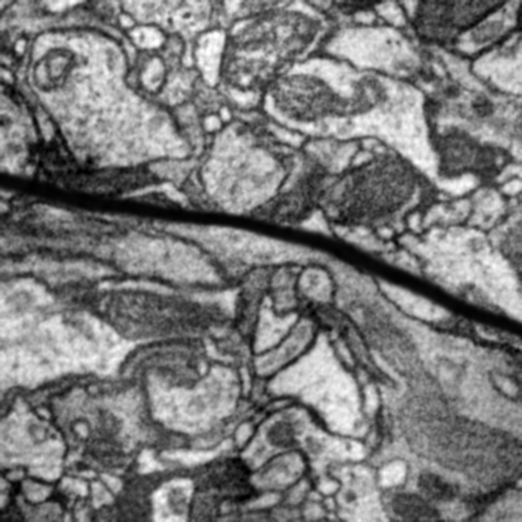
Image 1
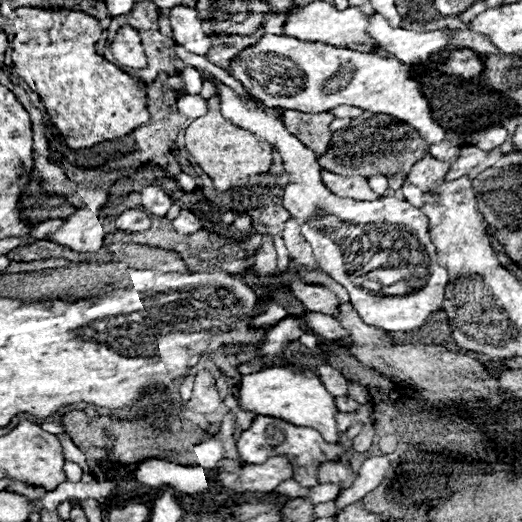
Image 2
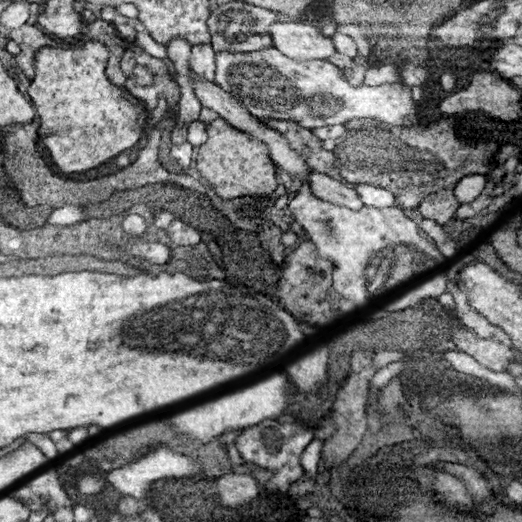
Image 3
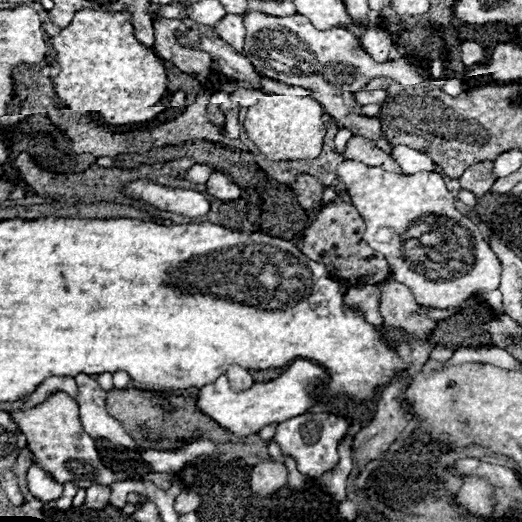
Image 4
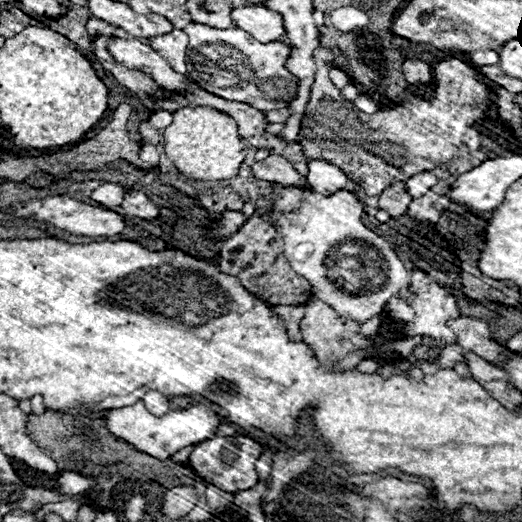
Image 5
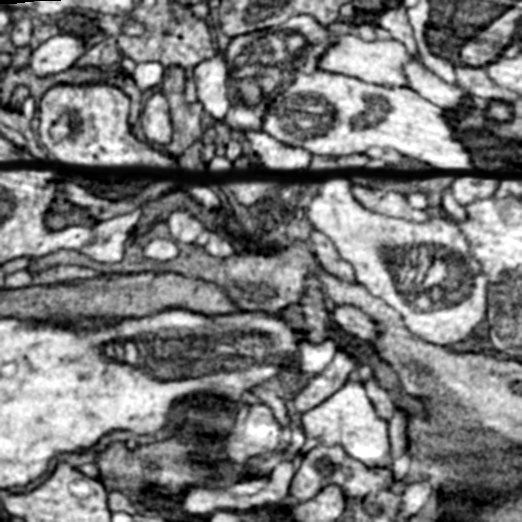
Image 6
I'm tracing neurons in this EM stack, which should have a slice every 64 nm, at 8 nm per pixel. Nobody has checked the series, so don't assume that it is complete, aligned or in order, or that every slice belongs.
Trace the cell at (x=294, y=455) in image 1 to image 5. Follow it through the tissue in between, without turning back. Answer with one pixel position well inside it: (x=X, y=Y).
(x=180, y=501)

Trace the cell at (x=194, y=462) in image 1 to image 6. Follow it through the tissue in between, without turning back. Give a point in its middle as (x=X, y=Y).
(x=247, y=487)

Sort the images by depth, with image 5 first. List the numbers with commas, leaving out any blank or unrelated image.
5, 4, 3, 2, 6, 1

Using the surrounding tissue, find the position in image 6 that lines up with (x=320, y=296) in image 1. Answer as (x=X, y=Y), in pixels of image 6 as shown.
(x=353, y=332)

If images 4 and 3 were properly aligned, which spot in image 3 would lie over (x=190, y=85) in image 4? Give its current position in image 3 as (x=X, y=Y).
(x=166, y=122)

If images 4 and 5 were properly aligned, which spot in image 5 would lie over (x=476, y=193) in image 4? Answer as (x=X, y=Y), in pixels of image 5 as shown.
(x=393, y=211)

